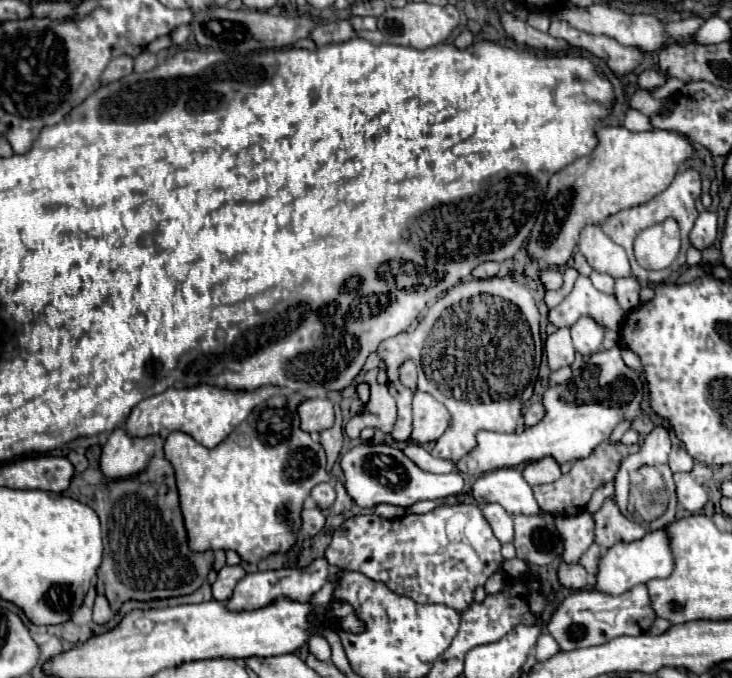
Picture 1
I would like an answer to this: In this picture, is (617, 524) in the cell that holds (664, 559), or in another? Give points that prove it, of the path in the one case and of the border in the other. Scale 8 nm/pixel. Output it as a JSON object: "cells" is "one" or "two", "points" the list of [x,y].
{"cells":"two","points":[[606,550],[612,548],[612,546],[615,546],[618,542],[633,542],[634,540],[641,540],[647,534],[648,529]]}

